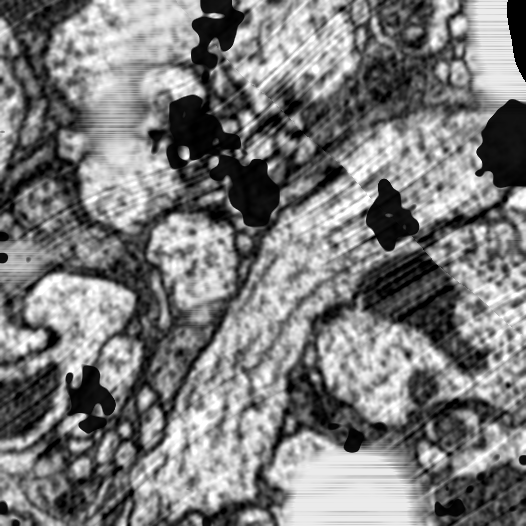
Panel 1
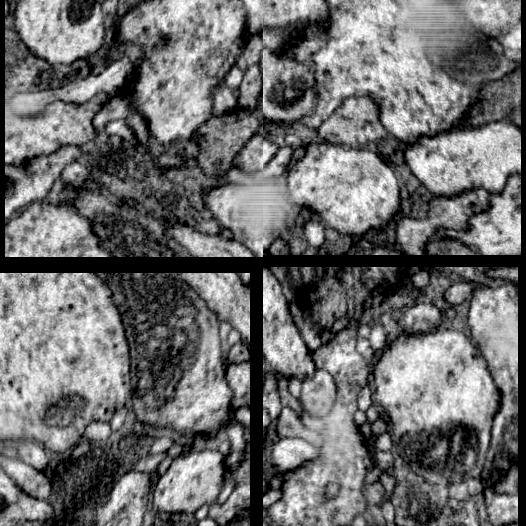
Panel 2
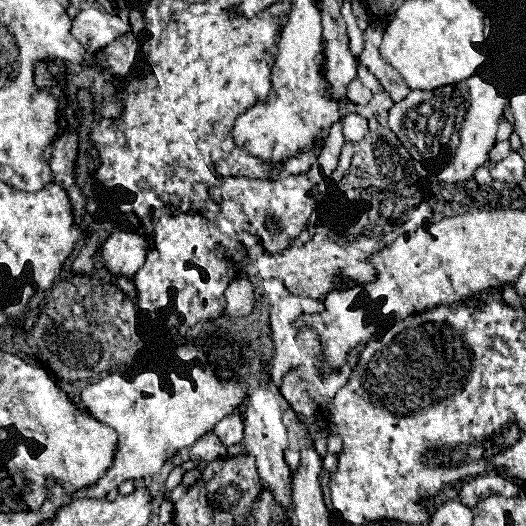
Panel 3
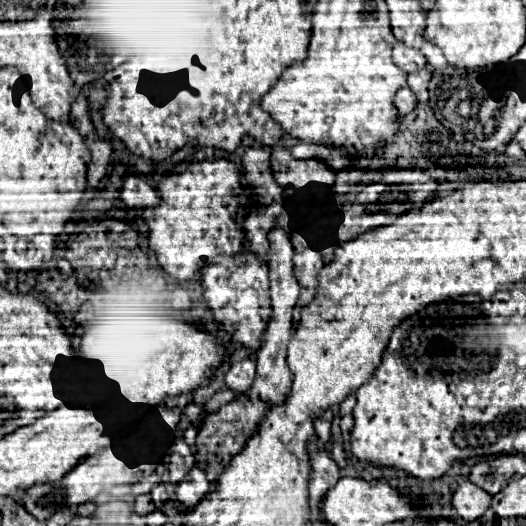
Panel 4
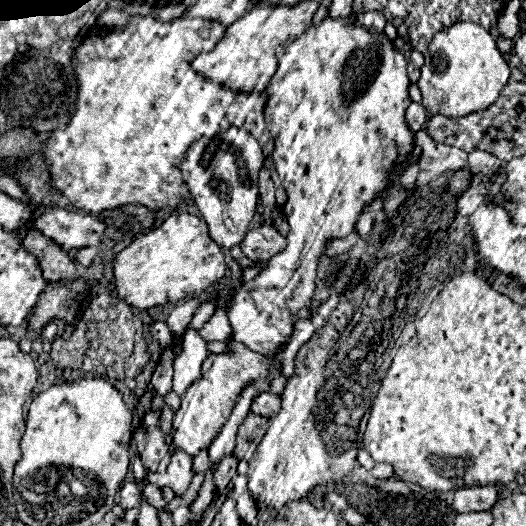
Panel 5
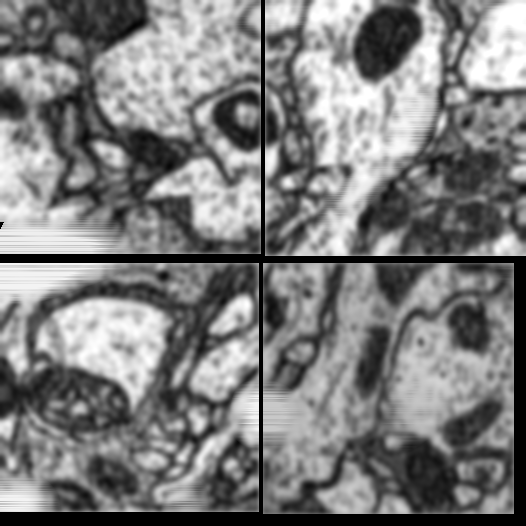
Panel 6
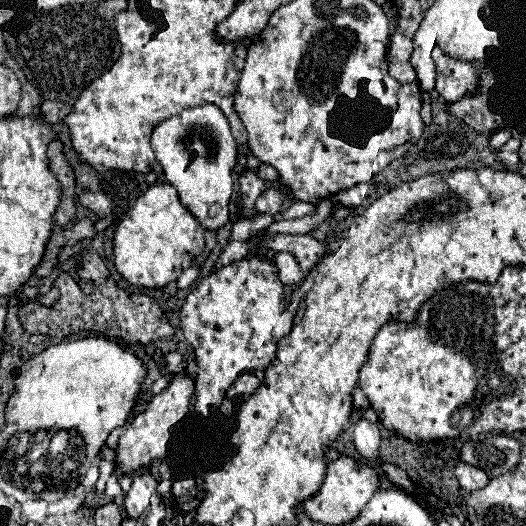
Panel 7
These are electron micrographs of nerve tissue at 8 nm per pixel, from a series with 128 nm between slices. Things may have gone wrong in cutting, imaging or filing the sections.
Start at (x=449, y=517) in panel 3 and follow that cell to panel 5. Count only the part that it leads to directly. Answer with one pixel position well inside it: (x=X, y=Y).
(x=470, y=525)

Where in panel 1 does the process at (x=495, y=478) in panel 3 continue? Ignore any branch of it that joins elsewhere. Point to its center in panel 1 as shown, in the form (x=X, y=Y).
(x=452, y=429)

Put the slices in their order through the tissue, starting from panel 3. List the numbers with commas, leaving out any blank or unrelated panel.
3, 4, 1, 7, 6, 5, 2

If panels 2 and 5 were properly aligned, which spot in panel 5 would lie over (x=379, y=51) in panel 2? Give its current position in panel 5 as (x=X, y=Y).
(x=117, y=119)

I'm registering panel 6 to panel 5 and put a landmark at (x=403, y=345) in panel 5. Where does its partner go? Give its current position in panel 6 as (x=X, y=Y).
(x=420, y=293)

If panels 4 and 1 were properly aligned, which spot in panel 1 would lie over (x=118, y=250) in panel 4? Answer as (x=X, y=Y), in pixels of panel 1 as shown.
(x=59, y=204)

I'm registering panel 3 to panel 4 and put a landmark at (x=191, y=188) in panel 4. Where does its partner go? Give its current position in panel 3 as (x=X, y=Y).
(x=167, y=245)

